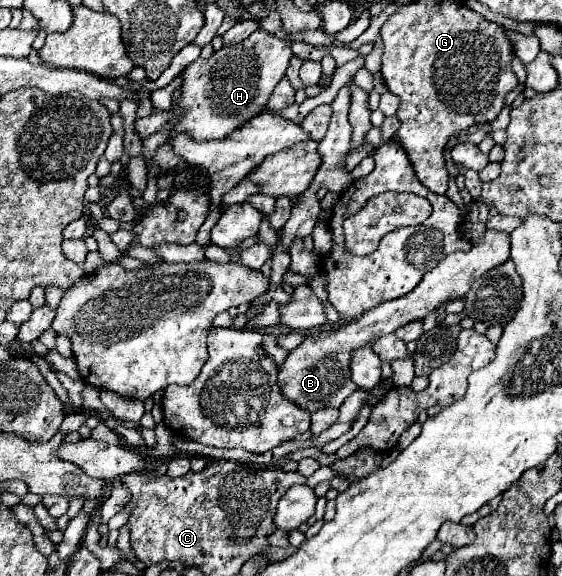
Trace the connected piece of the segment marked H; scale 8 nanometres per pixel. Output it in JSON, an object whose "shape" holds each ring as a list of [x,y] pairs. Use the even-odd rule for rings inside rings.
{"shape":[[[257,29],[243,43],[233,43],[227,47],[223,45],[219,51],[213,51],[209,59],[199,57],[193,63],[189,63],[181,73],[181,87],[179,87],[181,95],[177,103],[173,103],[171,109],[167,111],[153,107],[149,117],[139,117],[135,121],[137,133],[141,135],[141,139],[147,139],[153,133],[161,131],[167,123],[171,123],[173,111],[179,111],[179,117],[173,123],[167,141],[159,145],[157,151],[153,153],[153,163],[159,167],[159,173],[173,171],[179,165],[185,167],[183,159],[175,155],[171,149],[171,143],[177,135],[185,133],[191,139],[201,139],[201,141],[225,139],[235,129],[243,127],[249,119],[259,115],[265,109],[275,85],[285,77],[285,69],[289,65],[291,55],[293,53],[289,41],[277,39],[275,35]]]}

